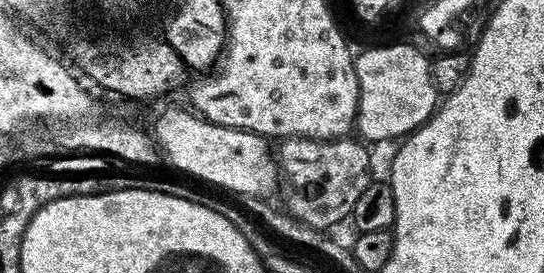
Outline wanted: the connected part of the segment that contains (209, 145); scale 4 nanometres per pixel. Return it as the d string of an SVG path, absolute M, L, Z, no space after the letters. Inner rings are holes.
M170 106L155 120L152 135L161 150L161 157L166 162L170 161L180 173L191 174L202 182L211 182L222 190L247 194L250 200L266 196L274 178L270 171L270 158L262 154L262 149L268 146L267 139L247 130L216 126L197 113L186 110Z

